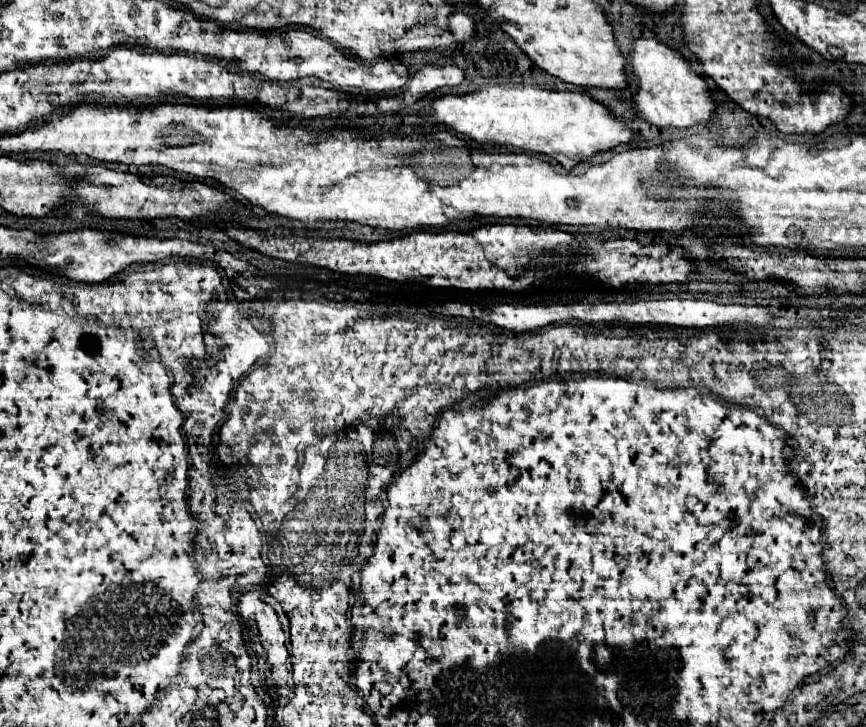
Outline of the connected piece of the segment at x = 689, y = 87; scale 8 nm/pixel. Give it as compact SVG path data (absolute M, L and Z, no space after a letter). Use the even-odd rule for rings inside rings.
M638 37L630 45L632 77L638 85L634 91L636 115L658 127L692 127L694 123L706 123L714 111L714 101L708 95L704 79L688 67L682 55L664 43Z

